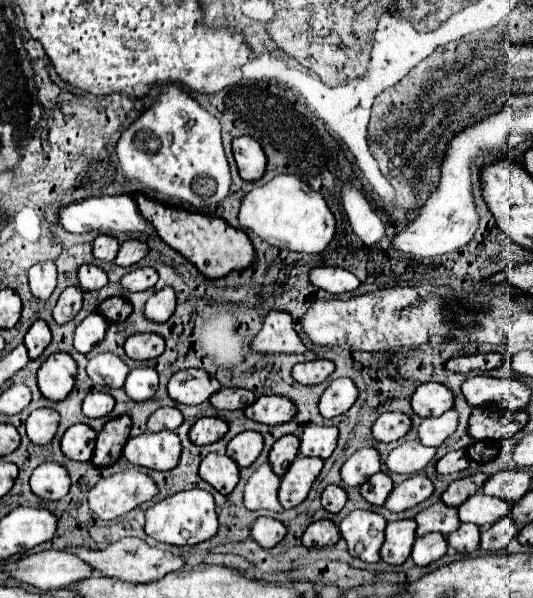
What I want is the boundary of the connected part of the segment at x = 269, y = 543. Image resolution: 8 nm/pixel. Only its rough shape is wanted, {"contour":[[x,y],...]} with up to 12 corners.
{"contour":[[258,517],[250,537],[260,547],[274,547],[286,535],[284,523]]}

